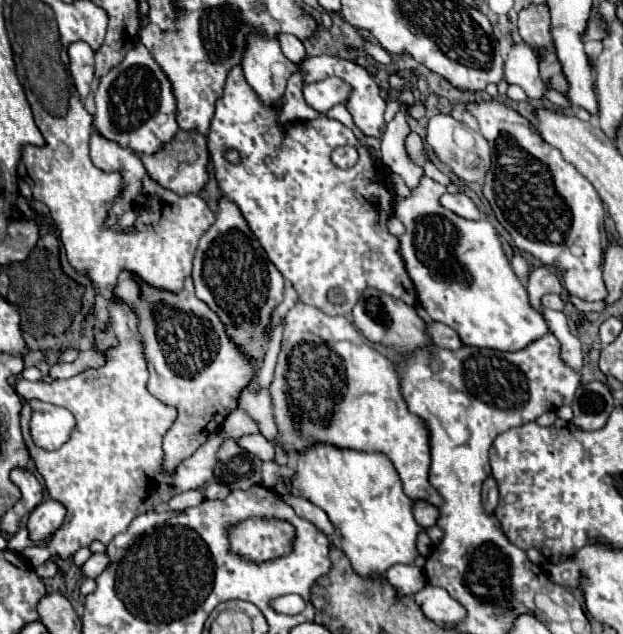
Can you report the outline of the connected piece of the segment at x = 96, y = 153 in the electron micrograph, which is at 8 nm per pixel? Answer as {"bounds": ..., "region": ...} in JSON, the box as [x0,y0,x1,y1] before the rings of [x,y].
{"bounds":[90,131,146,227],"region":[[[98,131],[90,135],[90,157],[96,167],[104,171],[120,171],[124,177],[124,195],[116,199],[112,205],[112,215],[108,217],[108,227],[116,227],[116,217],[122,215],[132,207],[134,197],[140,193],[142,177],[146,175],[144,165],[140,163],[138,155],[132,153],[128,147],[120,147],[114,141],[104,139]]]}

